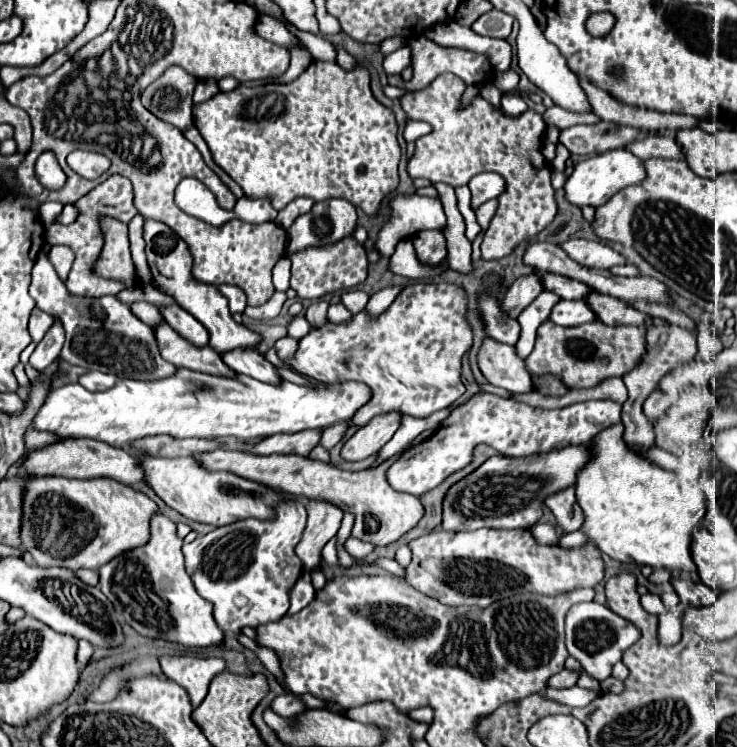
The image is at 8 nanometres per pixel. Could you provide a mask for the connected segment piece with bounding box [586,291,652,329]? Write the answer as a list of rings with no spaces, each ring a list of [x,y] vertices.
[[[590,293],[586,297],[590,309],[594,309],[596,317],[606,323],[606,325],[642,325],[642,327],[650,327],[650,319],[646,317],[646,313],[638,313],[634,311],[628,303],[610,297],[610,295],[602,295],[602,293]]]

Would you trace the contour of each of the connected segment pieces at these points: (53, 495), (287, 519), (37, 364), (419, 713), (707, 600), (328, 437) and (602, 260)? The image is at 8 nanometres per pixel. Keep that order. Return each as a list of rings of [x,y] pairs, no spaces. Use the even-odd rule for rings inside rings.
[[[42,477],[26,485],[24,519],[22,519],[22,545],[34,557],[38,567],[66,567],[66,569],[100,569],[112,557],[130,549],[146,545],[150,537],[150,517],[158,511],[156,503],[144,493],[122,485],[114,479],[66,479]]]
[[[288,499],[276,511],[278,515],[272,521],[236,521],[198,535],[182,547],[186,571],[196,591],[214,605],[214,619],[224,633],[240,633],[244,627],[278,621],[290,607],[290,589],[302,575],[302,561],[296,557],[294,547],[306,525],[306,507],[296,499]]]
[[[54,323],[48,329],[48,333],[44,335],[44,339],[36,345],[34,353],[30,355],[30,365],[36,371],[44,371],[50,363],[54,363],[58,359],[62,343],[64,343],[64,329],[60,323]]]
[[[420,707],[420,709],[414,709],[410,711],[410,717],[418,723],[426,723],[426,725],[432,725],[434,721],[434,711],[430,707]]]
[[[676,579],[672,581],[672,585],[680,597],[680,603],[684,605],[702,607],[702,605],[712,605],[716,601],[716,591],[704,583],[694,583],[690,579]]]
[[[338,423],[338,425],[326,427],[326,429],[324,429],[324,433],[322,433],[322,443],[320,443],[320,445],[322,445],[324,449],[334,447],[334,445],[342,439],[342,435],[344,435],[346,427],[348,427],[348,423]]]
[[[570,239],[560,245],[574,261],[592,269],[612,269],[614,265],[626,265],[626,257],[616,253],[610,245],[588,239]]]

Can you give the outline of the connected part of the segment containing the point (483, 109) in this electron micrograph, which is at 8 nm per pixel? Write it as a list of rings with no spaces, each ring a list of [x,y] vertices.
[[[450,73],[440,75],[422,91],[402,97],[402,109],[410,119],[422,119],[432,125],[432,133],[416,141],[416,151],[408,161],[408,175],[426,177],[432,183],[448,183],[460,187],[476,173],[494,171],[504,177],[506,189],[498,195],[498,211],[482,241],[482,259],[502,259],[516,245],[534,239],[554,221],[558,209],[554,189],[550,185],[552,167],[542,155],[542,137],[546,123],[540,113],[526,109],[518,117],[510,117],[502,107],[494,107],[482,95],[462,105],[466,83]]]

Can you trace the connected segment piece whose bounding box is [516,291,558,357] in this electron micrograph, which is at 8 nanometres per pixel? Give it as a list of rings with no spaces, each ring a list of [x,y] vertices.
[[[542,293],[538,295],[520,315],[518,315],[518,323],[522,327],[522,333],[520,333],[520,339],[516,343],[516,349],[518,349],[518,355],[520,357],[528,357],[534,349],[534,339],[536,339],[536,329],[540,327],[540,323],[544,323],[550,313],[552,313],[552,307],[558,303],[558,299],[554,297],[554,293]]]

